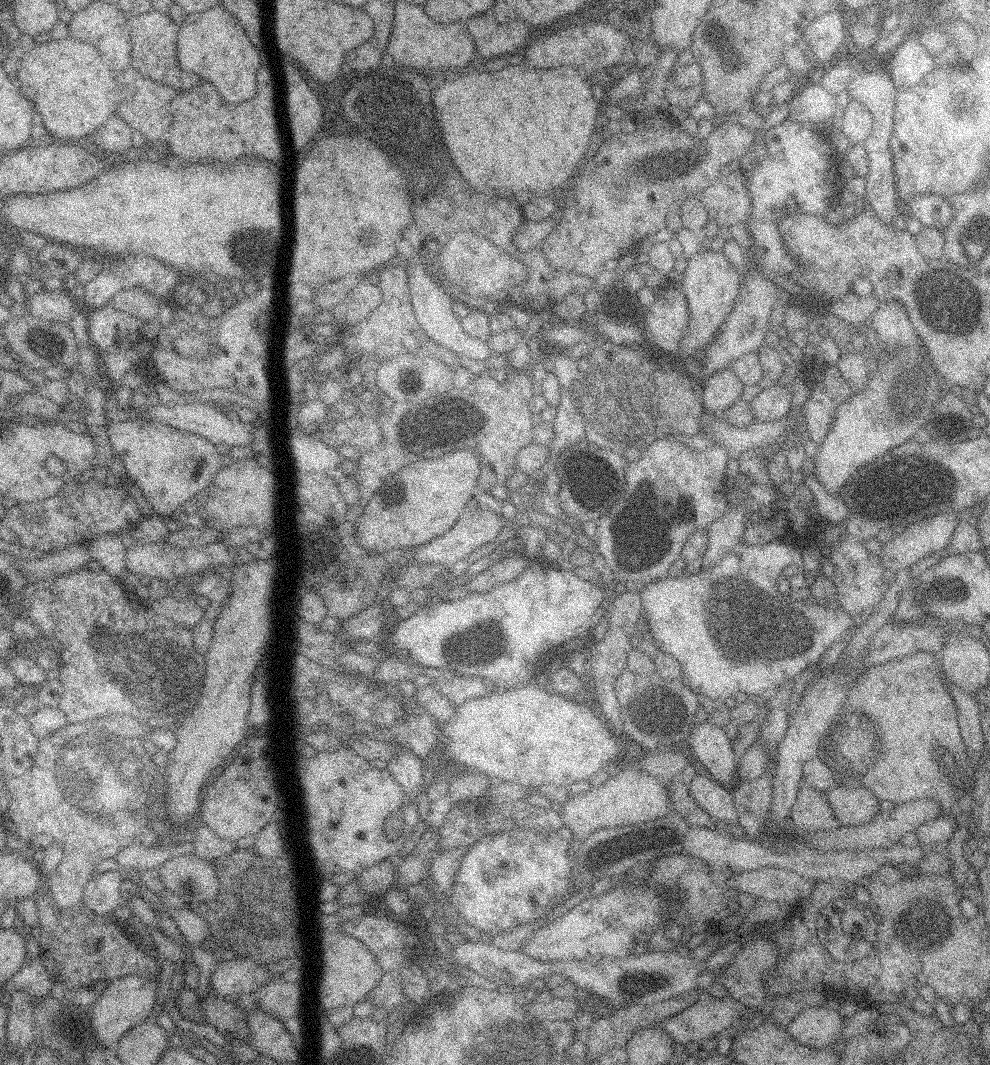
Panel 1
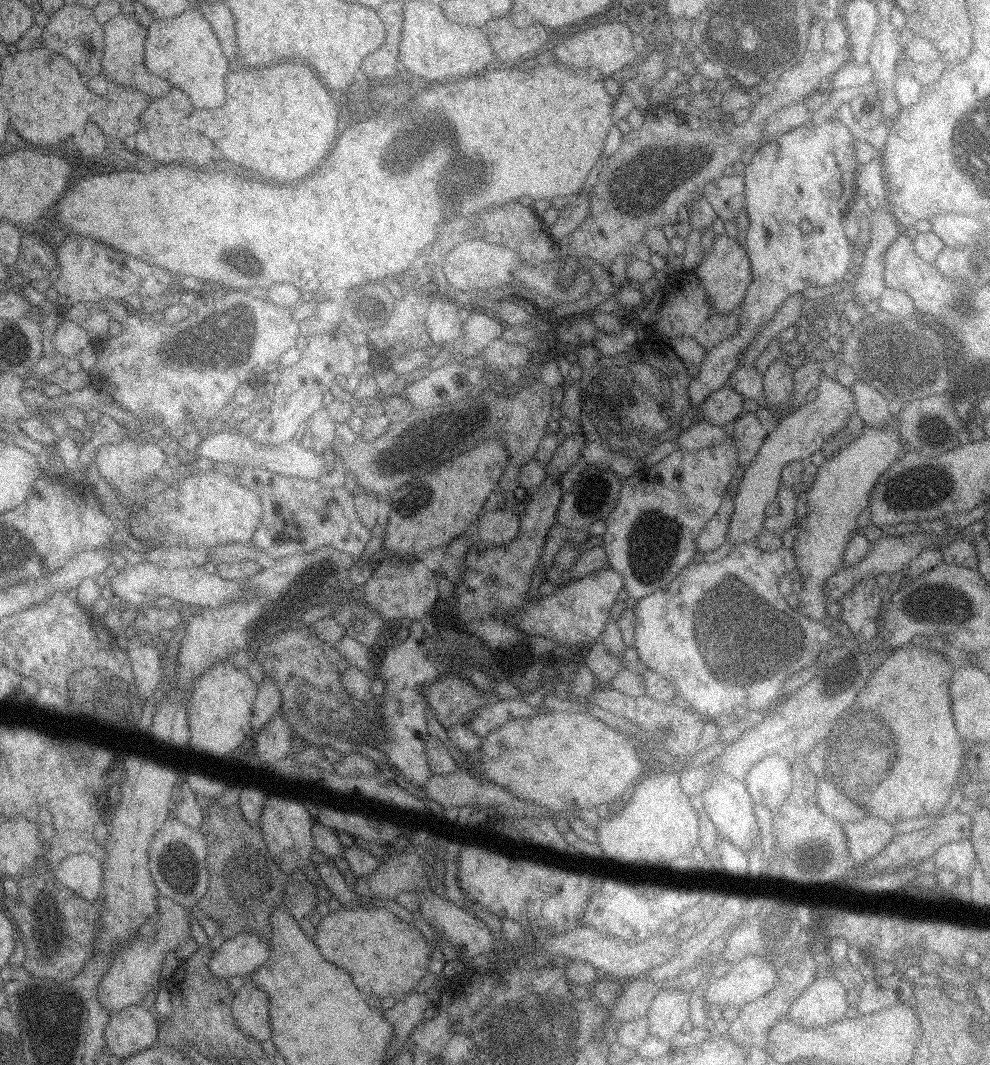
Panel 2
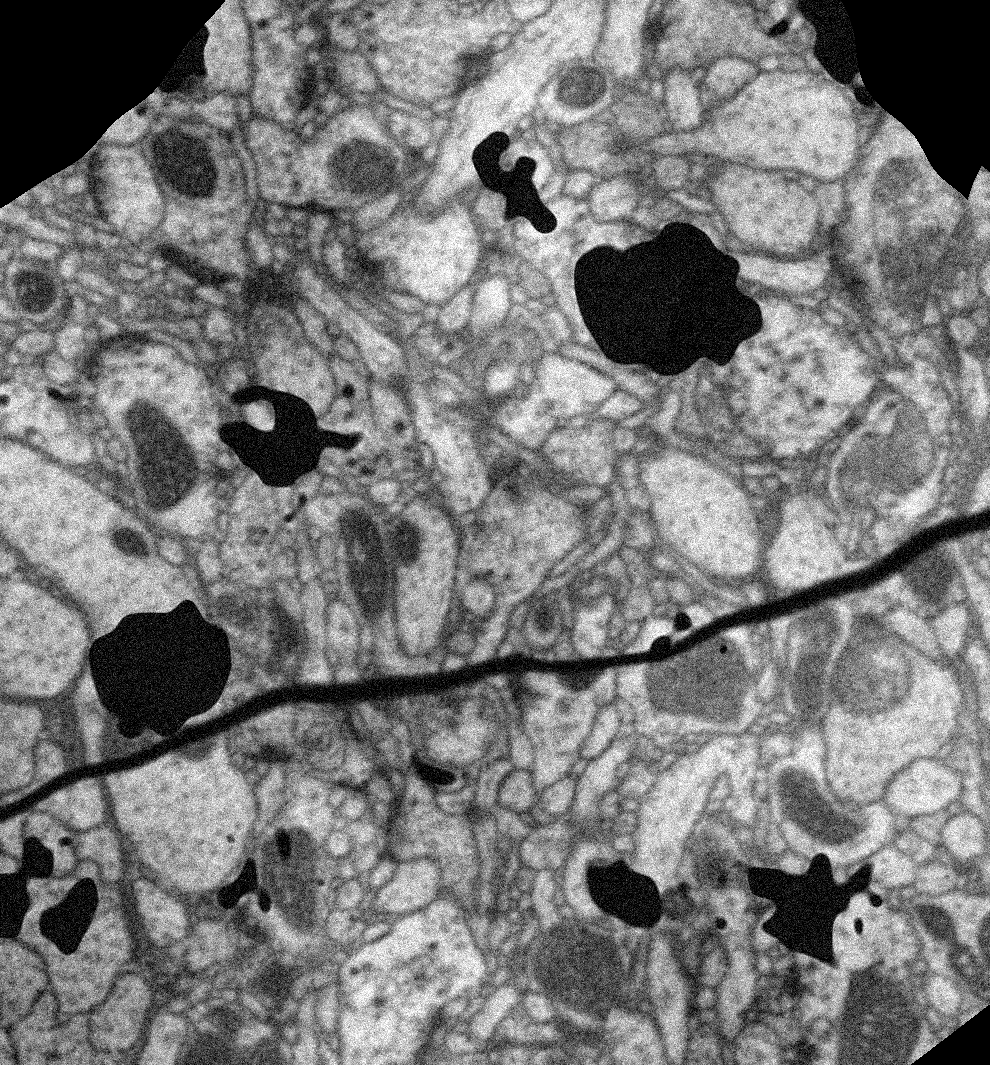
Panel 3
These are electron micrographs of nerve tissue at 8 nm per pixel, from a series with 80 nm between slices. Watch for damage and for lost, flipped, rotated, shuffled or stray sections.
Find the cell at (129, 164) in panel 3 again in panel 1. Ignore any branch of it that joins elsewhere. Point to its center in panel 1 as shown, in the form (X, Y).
(11, 462)

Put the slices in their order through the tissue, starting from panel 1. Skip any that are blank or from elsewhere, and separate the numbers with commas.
1, 2, 3

